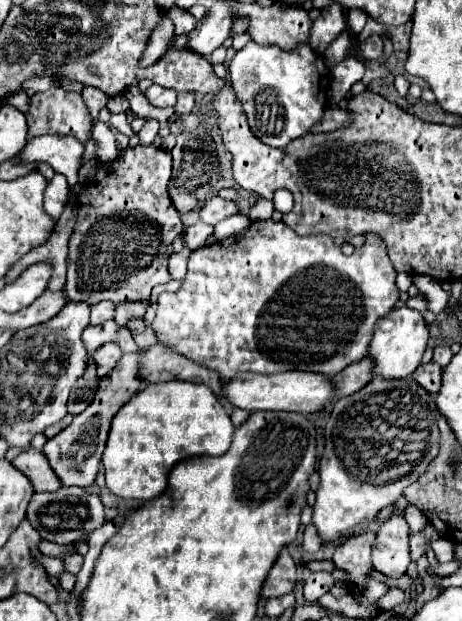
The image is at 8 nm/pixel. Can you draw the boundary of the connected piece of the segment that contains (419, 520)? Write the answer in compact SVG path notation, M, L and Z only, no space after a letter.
M410 506L406 510L406 512L404 511L406 521L412 521L411 532L419 532L419 530L422 530L428 523L427 517L414 506Z

